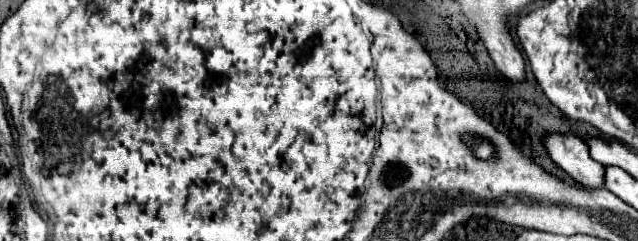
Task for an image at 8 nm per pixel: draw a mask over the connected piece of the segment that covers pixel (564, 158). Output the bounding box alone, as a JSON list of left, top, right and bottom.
[543,135,605,189]

